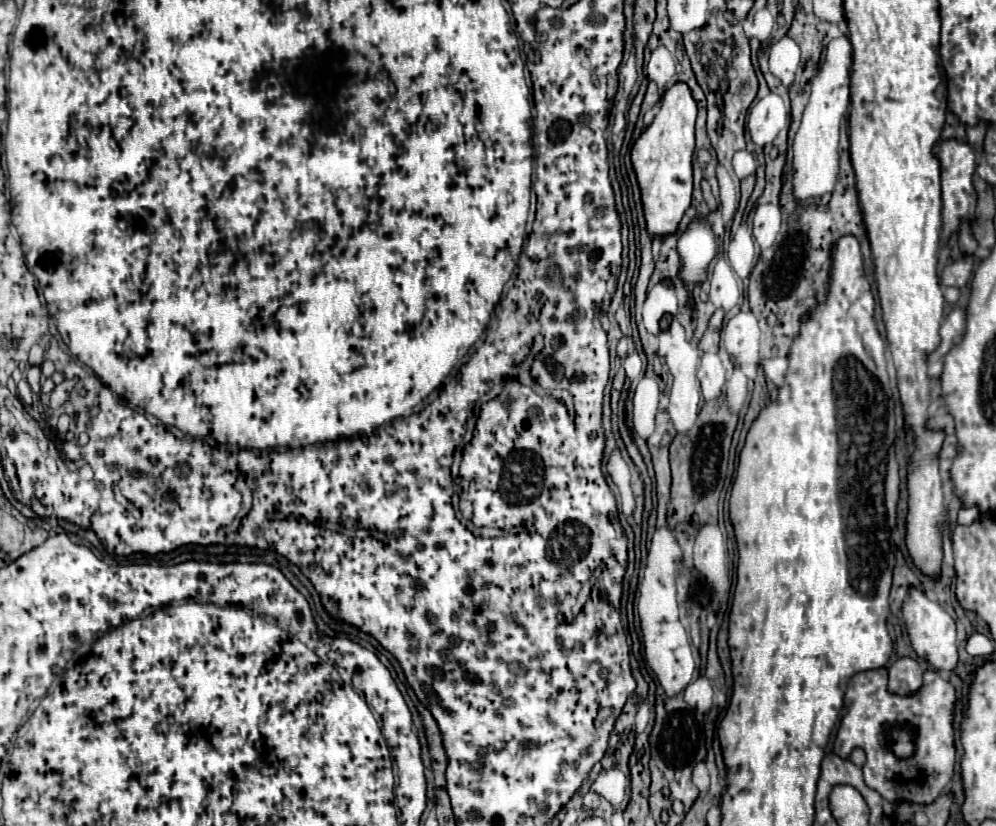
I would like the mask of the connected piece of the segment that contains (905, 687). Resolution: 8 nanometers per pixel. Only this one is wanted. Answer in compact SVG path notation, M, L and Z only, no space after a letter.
M908 656L898 658L888 668L888 690L898 696L914 694L918 692L918 688L922 688L922 678L924 678L924 672L914 658L908 658Z

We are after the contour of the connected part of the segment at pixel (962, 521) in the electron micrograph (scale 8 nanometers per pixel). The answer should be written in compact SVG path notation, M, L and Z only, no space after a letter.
M976 507L973 508L961 508L958 513L958 524L968 526L977 520L980 516L980 512Z

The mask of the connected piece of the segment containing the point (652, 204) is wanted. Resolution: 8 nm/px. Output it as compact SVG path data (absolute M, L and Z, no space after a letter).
M676 82L662 96L660 112L654 122L640 134L632 146L632 164L642 192L644 216L652 236L666 236L678 228L682 214L692 198L692 156L694 156L694 122L698 104L686 82Z

